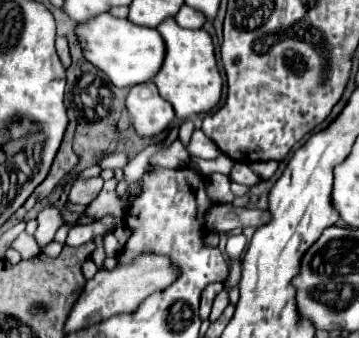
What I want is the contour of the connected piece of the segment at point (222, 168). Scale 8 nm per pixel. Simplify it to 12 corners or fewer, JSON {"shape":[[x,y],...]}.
{"shape":[[224,154],[205,162],[190,157],[207,176],[213,173],[229,175],[234,161]]}

